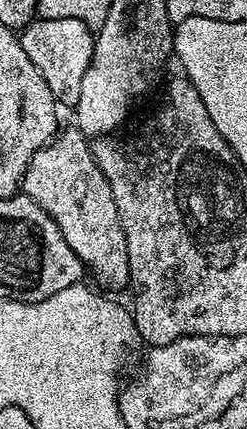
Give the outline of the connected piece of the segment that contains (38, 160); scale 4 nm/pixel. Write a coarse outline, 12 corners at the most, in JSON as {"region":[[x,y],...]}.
{"region":[[87,141],[49,142],[23,193],[97,287],[132,273],[114,192]]}

